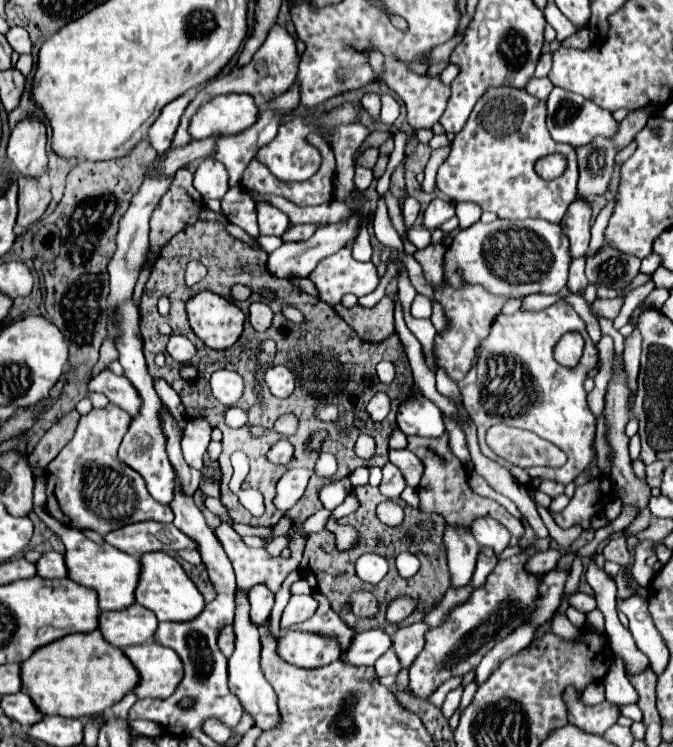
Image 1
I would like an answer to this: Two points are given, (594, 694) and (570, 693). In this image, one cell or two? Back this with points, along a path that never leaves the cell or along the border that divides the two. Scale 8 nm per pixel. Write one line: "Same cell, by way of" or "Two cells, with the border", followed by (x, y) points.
Two cells, with the border (580, 699), (580, 701), (583, 701), (583, 704), (588, 705), (600, 704), (601, 702), (603, 702), (603, 700), (606, 700)

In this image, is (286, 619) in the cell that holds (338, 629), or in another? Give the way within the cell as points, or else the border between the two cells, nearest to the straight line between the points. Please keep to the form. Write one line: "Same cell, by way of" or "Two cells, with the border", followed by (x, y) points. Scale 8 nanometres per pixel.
Two cells, with the border (286, 630), (287, 628), (294, 627), (295, 624), (311, 619), (315, 615), (319, 607), (319, 601), (313, 597), (313, 594)

